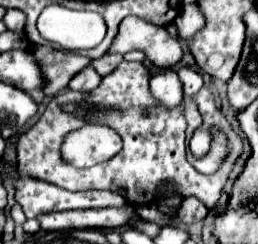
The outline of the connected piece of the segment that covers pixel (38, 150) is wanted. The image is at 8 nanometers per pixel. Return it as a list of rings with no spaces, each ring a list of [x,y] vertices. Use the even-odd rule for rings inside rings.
[[[122,60],[120,66],[116,66],[114,72],[102,78],[100,86],[94,88],[92,92],[72,92],[66,90],[62,94],[56,94],[38,122],[20,136],[18,142],[18,156],[16,156],[16,168],[24,172],[24,176],[32,176],[34,180],[44,180],[50,184],[56,184],[64,190],[116,190],[120,194],[126,194],[126,200],[134,206],[150,204],[156,200],[156,188],[162,180],[174,180],[180,186],[182,196],[196,196],[200,198],[208,208],[214,208],[220,194],[224,192],[224,182],[232,170],[232,164],[236,156],[242,152],[240,138],[236,132],[226,128],[226,120],[222,118],[220,110],[214,104],[212,94],[208,88],[202,88],[198,92],[198,106],[202,116],[206,120],[216,122],[216,126],[222,126],[222,132],[226,136],[236,138],[234,144],[236,150],[230,156],[230,162],[222,164],[222,170],[212,174],[212,176],[202,176],[192,164],[186,160],[184,152],[184,132],[186,132],[186,120],[182,114],[182,108],[178,106],[176,110],[156,110],[148,118],[142,116],[142,104],[140,98],[150,98],[148,94],[148,80],[150,74],[140,62],[126,62]],[[84,122],[102,122],[114,128],[122,142],[124,148],[120,154],[110,158],[110,162],[96,164],[92,168],[72,168],[66,166],[60,158],[60,144],[66,132],[80,128]]]

